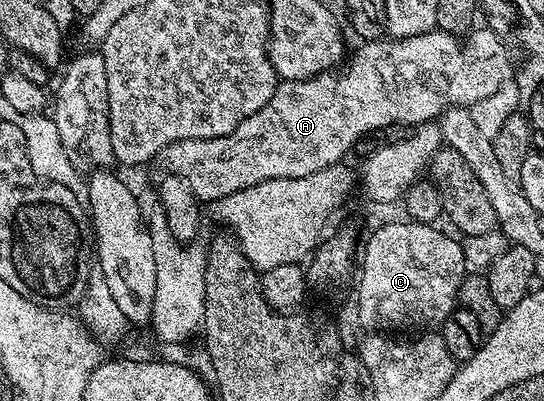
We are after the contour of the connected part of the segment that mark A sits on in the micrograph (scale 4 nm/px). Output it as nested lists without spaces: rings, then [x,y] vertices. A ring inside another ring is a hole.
[[[439,29],[427,31],[425,35],[415,35],[406,39],[393,39],[391,37],[381,37],[371,41],[361,42],[360,48],[356,51],[356,56],[343,69],[333,70],[331,73],[316,75],[313,79],[290,79],[279,84],[276,92],[253,115],[247,116],[237,126],[236,129],[228,136],[210,137],[209,139],[200,140],[180,140],[177,143],[171,143],[164,148],[158,155],[159,161],[164,162],[164,167],[169,176],[181,179],[183,183],[192,191],[201,204],[215,204],[217,199],[225,199],[234,193],[238,193],[242,189],[250,189],[250,185],[258,185],[262,181],[274,181],[275,179],[301,179],[302,177],[310,177],[314,173],[318,173],[327,167],[335,167],[341,162],[340,159],[347,151],[351,152],[355,148],[356,142],[363,139],[366,135],[383,132],[383,127],[408,127],[419,125],[421,123],[431,123],[437,117],[444,114],[450,107],[467,107],[471,108],[473,103],[482,101],[482,97],[490,97],[490,93],[494,93],[497,89],[502,89],[502,85],[509,82],[514,75],[514,63],[512,67],[512,59],[508,56],[509,48],[504,48],[505,40],[501,36],[496,35],[493,31],[487,29],[473,29],[467,35],[461,37],[459,35],[451,35]]]

